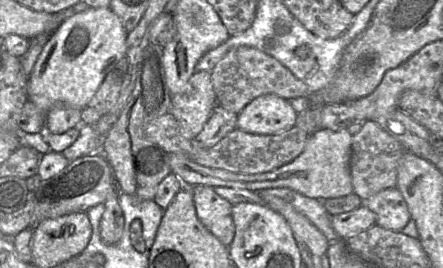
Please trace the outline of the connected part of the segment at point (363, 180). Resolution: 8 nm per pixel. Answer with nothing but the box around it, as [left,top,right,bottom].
[350,120,406,201]

